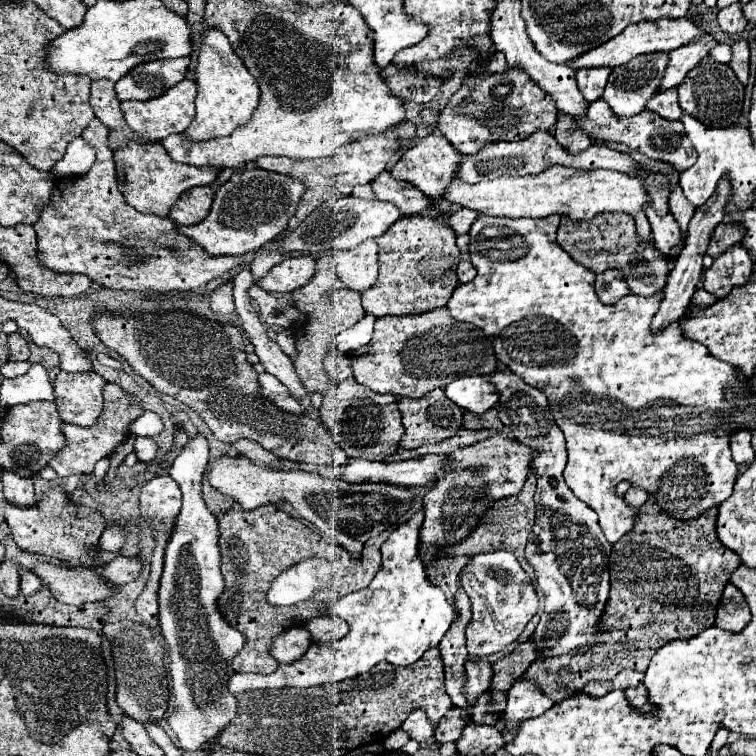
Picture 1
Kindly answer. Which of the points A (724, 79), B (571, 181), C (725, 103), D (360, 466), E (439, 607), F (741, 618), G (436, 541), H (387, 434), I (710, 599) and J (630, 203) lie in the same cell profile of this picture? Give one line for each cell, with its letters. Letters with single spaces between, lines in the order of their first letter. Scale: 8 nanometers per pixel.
A C
B J
D
E
F
G
H
I

